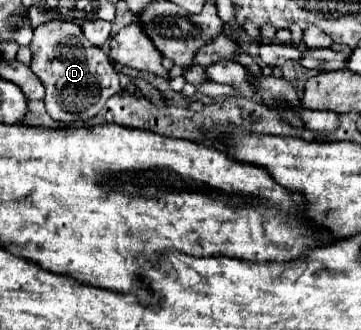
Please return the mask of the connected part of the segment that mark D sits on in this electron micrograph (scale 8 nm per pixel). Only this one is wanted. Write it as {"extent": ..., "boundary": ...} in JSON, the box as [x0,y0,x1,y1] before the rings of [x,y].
{"extent":[30,20,120,124],"boundary":[[[52,20],[48,24],[42,24],[38,28],[34,28],[34,38],[30,42],[30,50],[32,50],[32,72],[36,72],[36,76],[40,78],[40,82],[46,88],[46,110],[54,120],[72,124],[72,122],[86,122],[92,116],[96,116],[102,106],[106,104],[106,100],[112,94],[120,92],[120,82],[118,82],[118,74],[112,66],[112,62],[108,60],[106,52],[102,48],[92,46],[84,34],[82,28],[74,22],[66,22],[66,20]]]}

